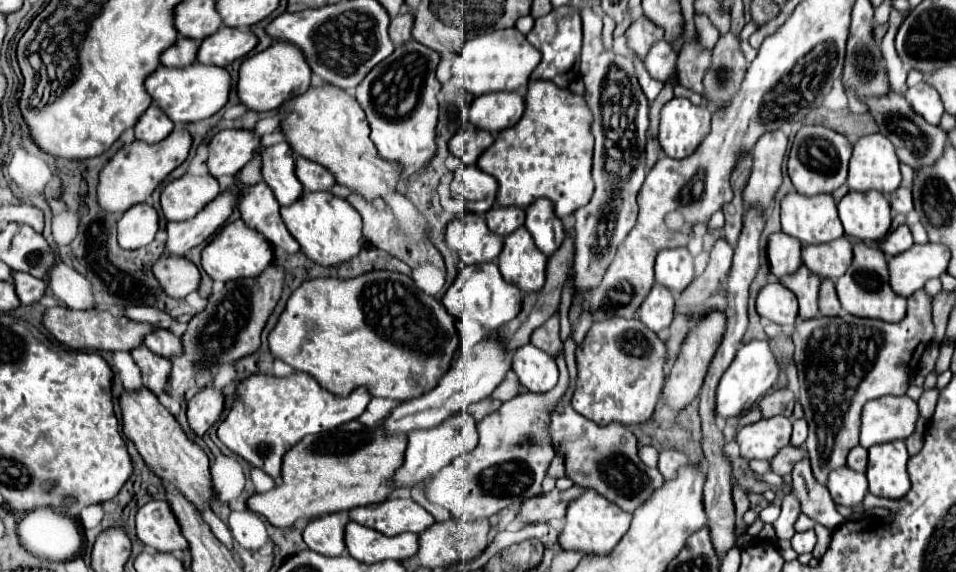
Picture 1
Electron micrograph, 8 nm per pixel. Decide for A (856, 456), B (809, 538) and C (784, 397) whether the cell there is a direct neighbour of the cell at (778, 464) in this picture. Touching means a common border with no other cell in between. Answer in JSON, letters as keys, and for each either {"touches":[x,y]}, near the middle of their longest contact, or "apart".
{"A":"apart","B":"apart","C":"apart"}

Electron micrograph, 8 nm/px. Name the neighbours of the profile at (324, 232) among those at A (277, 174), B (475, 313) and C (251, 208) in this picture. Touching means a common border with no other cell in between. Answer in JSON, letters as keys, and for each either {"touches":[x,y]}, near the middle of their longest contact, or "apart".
{"A":{"touches":[294,201]},"B":"apart","C":{"touches":[288,229]}}

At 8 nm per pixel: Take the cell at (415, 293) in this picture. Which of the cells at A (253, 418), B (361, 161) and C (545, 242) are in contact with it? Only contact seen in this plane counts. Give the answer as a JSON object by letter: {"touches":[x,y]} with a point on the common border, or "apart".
{"A":{"touches":[330,391]},"B":"apart","C":"apart"}

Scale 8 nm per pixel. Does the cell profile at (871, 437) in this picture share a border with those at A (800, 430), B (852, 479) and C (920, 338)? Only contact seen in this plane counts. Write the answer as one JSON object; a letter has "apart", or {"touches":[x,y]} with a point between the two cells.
{"A":"apart","B":"apart","C":{"touches":[866,403]}}

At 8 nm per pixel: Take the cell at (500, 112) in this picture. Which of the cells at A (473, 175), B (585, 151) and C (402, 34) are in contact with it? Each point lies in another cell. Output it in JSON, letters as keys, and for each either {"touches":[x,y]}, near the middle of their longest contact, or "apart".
{"A":"apart","B":{"touches":[519,118]},"C":"apart"}

